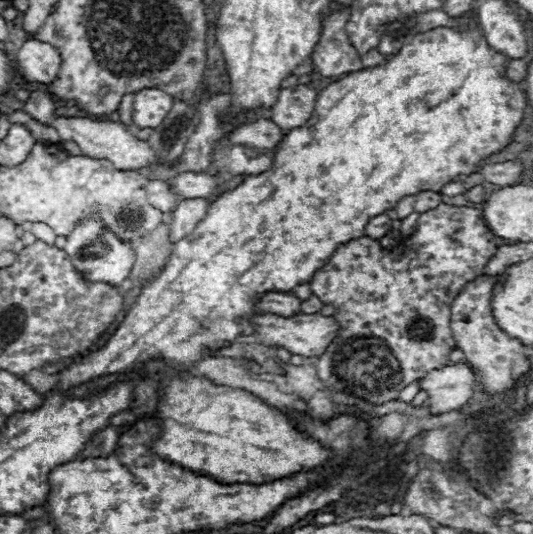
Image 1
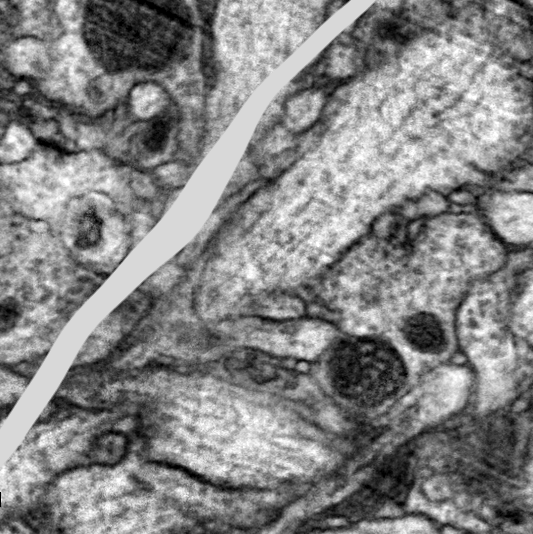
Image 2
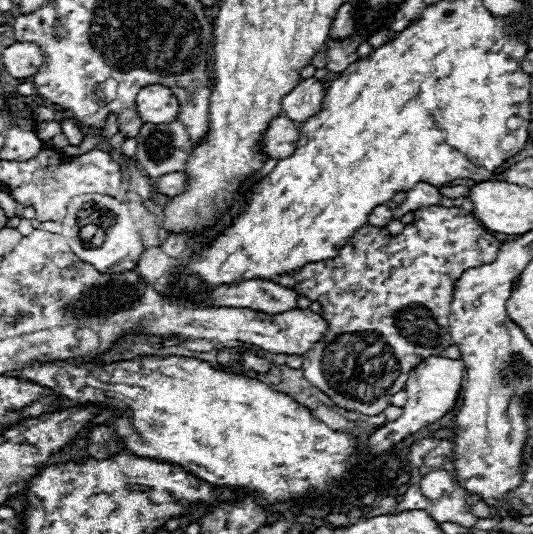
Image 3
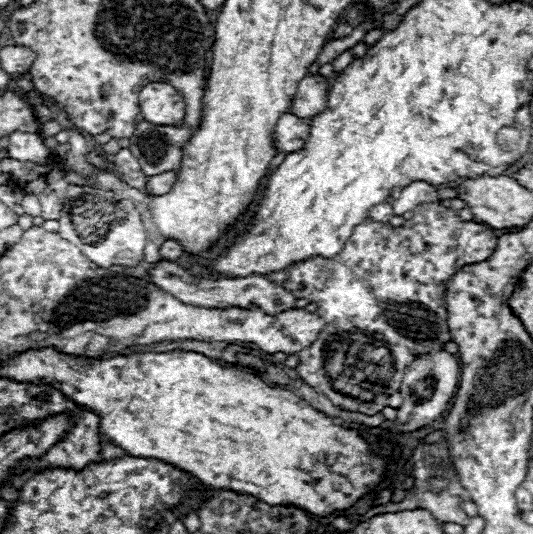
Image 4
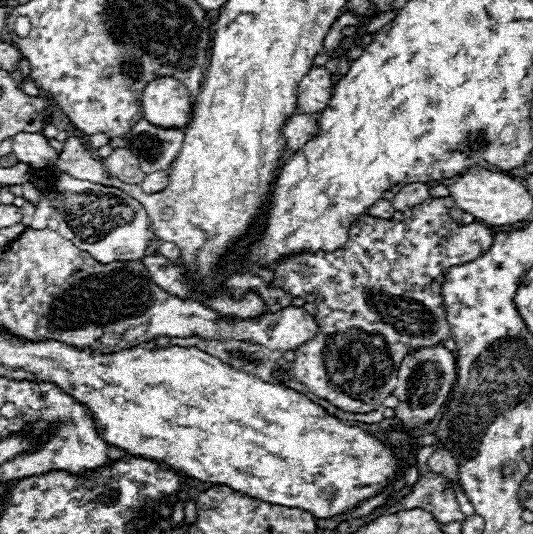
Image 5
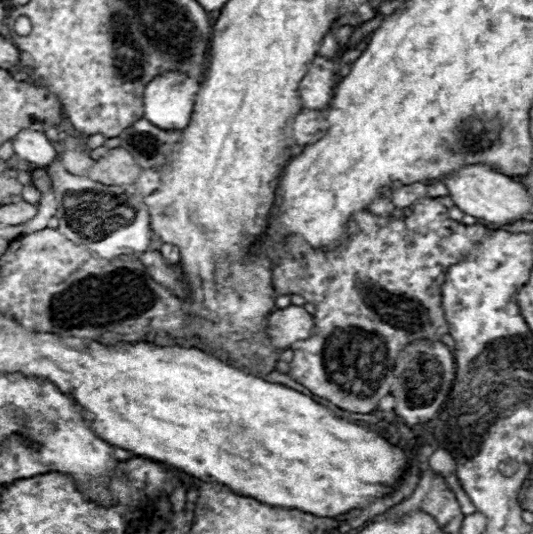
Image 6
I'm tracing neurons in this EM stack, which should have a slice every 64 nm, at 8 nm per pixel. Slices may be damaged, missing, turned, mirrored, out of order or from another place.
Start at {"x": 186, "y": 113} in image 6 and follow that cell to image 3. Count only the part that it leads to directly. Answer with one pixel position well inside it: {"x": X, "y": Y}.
{"x": 156, "y": 104}

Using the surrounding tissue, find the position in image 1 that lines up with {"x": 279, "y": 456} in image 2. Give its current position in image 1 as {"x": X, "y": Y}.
{"x": 274, "y": 452}

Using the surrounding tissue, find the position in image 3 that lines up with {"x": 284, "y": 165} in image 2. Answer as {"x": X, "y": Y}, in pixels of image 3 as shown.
{"x": 276, "y": 158}

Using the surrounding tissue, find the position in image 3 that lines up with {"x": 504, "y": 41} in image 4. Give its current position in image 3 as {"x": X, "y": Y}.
{"x": 504, "y": 41}

